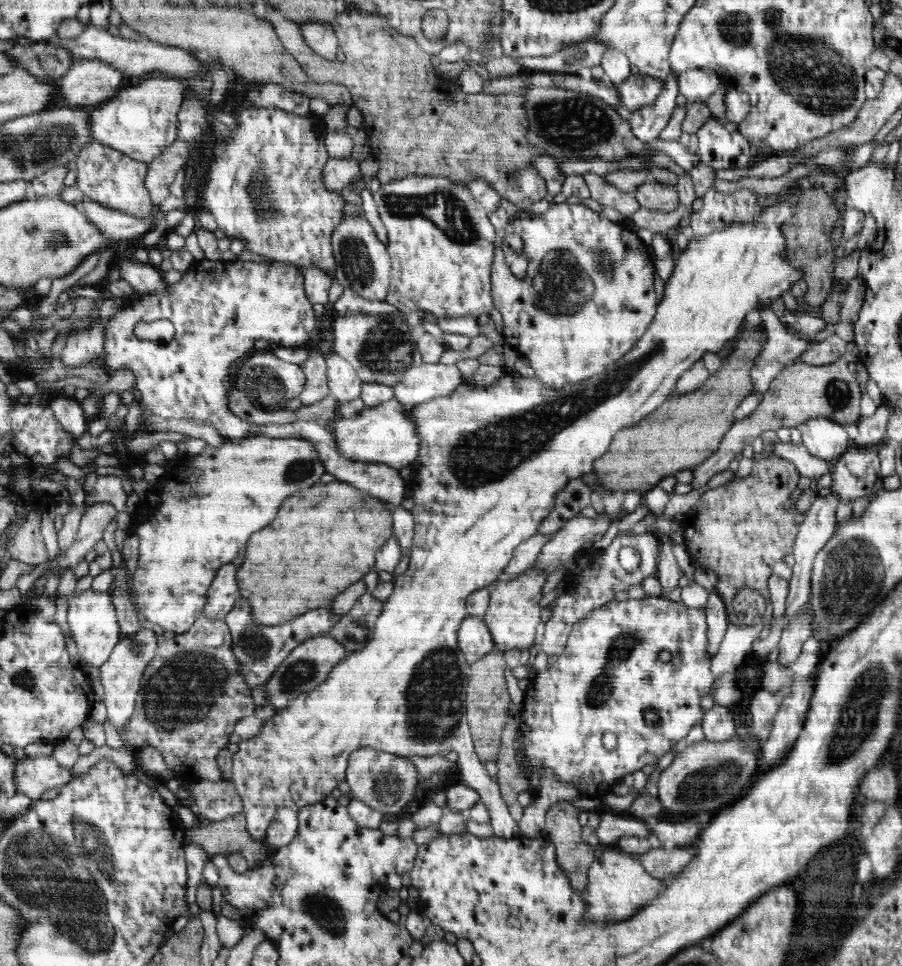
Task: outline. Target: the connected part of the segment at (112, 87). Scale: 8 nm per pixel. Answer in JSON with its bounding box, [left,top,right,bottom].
[56,59,124,107]

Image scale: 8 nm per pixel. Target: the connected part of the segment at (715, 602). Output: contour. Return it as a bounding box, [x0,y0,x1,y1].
[705,589,729,659]

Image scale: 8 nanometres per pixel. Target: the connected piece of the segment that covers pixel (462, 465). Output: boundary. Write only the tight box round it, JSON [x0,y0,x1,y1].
[232,199,804,841]

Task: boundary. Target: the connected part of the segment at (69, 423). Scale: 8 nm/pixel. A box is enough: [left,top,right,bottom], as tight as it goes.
[48,396,86,439]

